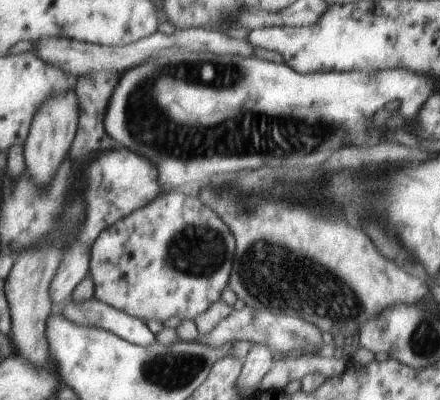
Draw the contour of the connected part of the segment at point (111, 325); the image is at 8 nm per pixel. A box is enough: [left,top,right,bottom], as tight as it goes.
[62,296,158,347]

